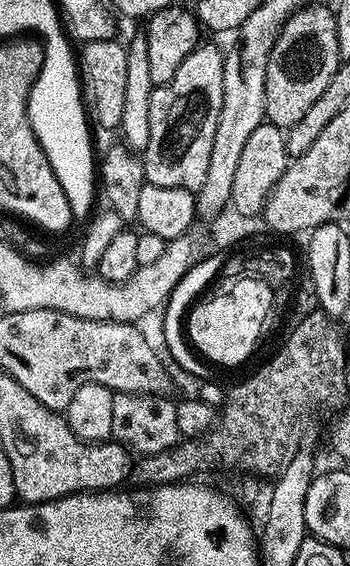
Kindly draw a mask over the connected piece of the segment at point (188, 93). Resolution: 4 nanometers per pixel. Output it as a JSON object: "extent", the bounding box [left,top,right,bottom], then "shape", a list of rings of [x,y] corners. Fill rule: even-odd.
{"extent":[142,42,224,192],"shape":[[[207,42],[201,43],[193,52],[187,56],[182,62],[182,66],[178,66],[178,70],[174,74],[174,78],[170,78],[170,82],[155,85],[150,94],[150,142],[146,142],[142,153],[144,161],[144,179],[154,186],[174,186],[185,188],[191,192],[198,191],[202,186],[202,182],[206,182],[206,170],[210,170],[210,150],[214,147],[214,132],[218,130],[218,114],[222,114],[222,74],[224,73],[224,57],[223,51],[219,52],[212,44]]]}

